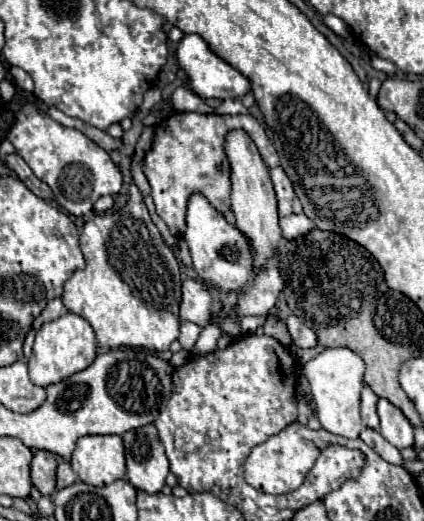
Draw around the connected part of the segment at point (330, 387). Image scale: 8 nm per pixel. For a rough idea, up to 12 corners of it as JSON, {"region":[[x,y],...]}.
{"region":[[326,348],[302,368],[324,430],[358,438],[364,362]]}

